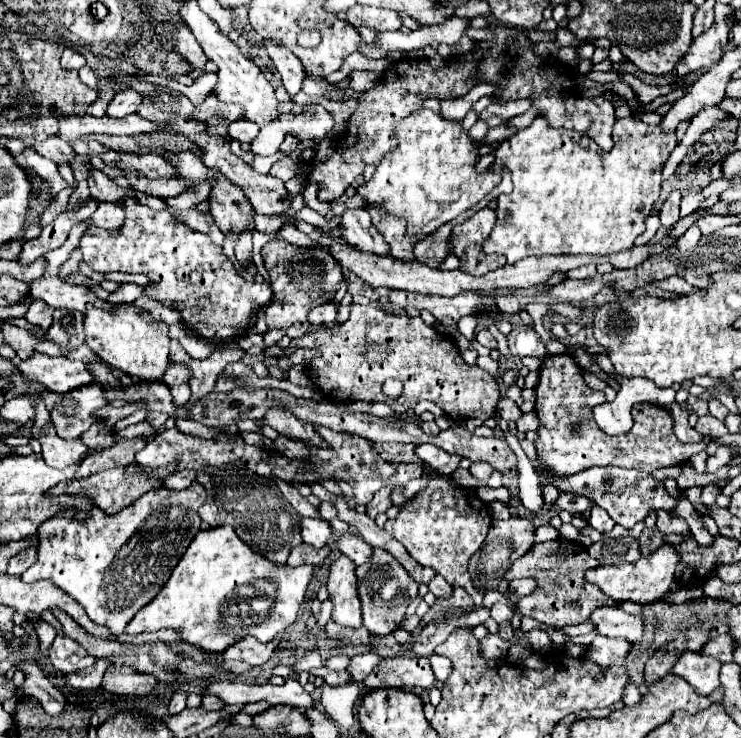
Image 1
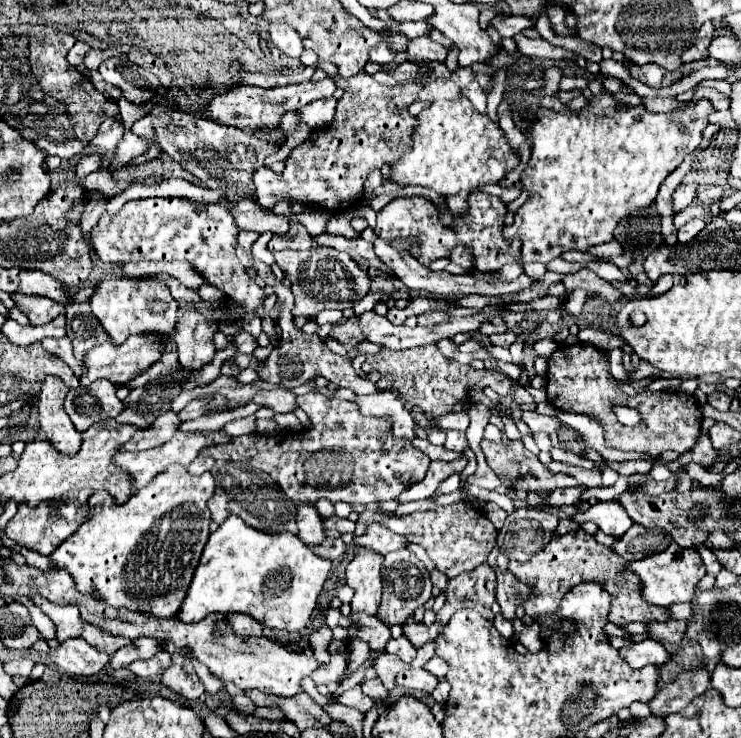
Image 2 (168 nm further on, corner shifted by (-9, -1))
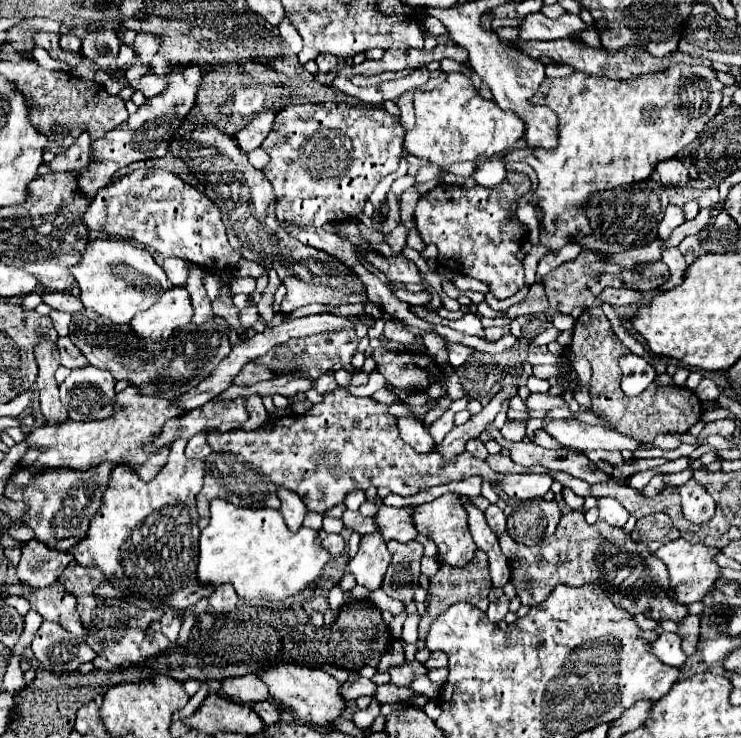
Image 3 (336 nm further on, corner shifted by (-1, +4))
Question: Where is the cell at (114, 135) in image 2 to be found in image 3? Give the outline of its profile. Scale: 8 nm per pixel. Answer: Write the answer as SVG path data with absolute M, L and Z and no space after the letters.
M83 133L71 147L67 147L63 153L55 155L53 161L49 161L47 165L51 167L51 173L61 173L61 171L69 171L69 173L77 173L79 169L83 169L85 165L89 165L89 135Z

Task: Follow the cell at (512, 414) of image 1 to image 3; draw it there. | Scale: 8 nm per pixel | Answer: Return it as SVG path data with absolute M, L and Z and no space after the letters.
M577 419L551 421L549 425L545 425L545 431L551 433L561 445L575 447L581 451L591 451L591 449L635 451L641 447L639 441L635 441L631 437L623 437L623 433L617 433L617 431L611 431L605 427L591 427L591 425L585 425Z

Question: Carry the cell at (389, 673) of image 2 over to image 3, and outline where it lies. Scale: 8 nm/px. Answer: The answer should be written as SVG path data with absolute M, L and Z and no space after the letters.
M405 661L399 667L391 667L389 675L391 675L391 683L395 683L399 687L409 687L415 675L427 675L427 667L419 661L413 661L413 663Z

